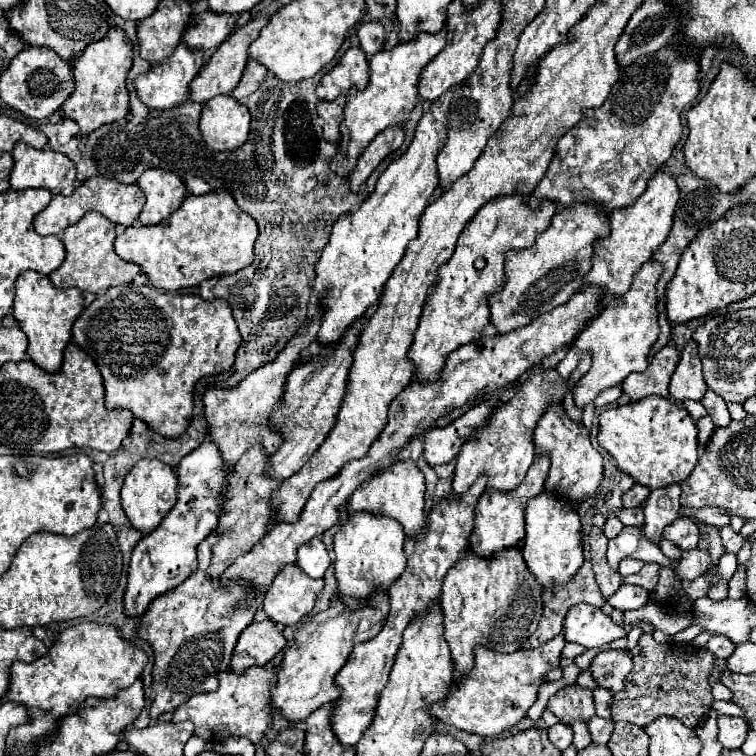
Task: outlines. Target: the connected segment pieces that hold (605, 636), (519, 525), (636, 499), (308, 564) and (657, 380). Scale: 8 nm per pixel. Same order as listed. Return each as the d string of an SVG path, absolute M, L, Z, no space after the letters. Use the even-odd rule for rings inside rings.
M579 603L569 609L563 621L563 635L567 641L579 643L585 649L597 649L613 639L625 635L625 629L615 625L611 617L593 605Z
M537 455L533 467L529 467L529 471L527 471L521 487L517 487L515 491L509 491L509 493L501 493L501 491L493 491L493 489L483 491L483 495L475 507L475 529L469 537L469 551L473 551L473 555L477 555L481 559L491 559L509 547L521 545L523 535L525 535L527 501L531 497L537 497L543 491L547 473L549 473L549 459L545 455Z
M635 483L635 485L623 495L623 507L627 507L627 509L631 509L631 507L641 507L641 505L645 503L649 491L651 491L649 487L643 487L643 485Z
M311 539L297 551L297 567L301 567L313 579L323 579L329 563L331 559L321 539Z
M673 345L663 347L655 353L649 367L641 373L633 373L623 381L623 393L631 401L645 399L649 395L669 397L669 379L679 361L679 351Z

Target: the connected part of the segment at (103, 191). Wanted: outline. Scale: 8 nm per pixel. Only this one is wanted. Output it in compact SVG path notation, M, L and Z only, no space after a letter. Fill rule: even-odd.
M99 175L99 177L91 177L89 181L81 183L73 191L73 195L69 195L69 197L55 195L51 199L51 203L41 213L35 215L33 227L39 235L61 235L69 225L77 223L87 211L97 211L97 213L105 215L107 219L111 219L113 223L129 227L129 225L135 223L135 219L141 213L143 205L145 205L145 195L143 195L141 187L137 187L137 183L123 185L123 183L117 183L115 179L105 179L103 175Z

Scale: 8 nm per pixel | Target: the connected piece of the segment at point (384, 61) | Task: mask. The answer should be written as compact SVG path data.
M447 25L439 33L419 33L415 39L395 45L389 51L379 51L369 57L369 85L363 91L349 91L345 105L345 121L341 123L341 143L339 153L333 159L333 171L339 175L349 175L357 163L359 153L373 141L377 133L393 125L405 125L413 107L419 101L419 77L429 61L445 47Z

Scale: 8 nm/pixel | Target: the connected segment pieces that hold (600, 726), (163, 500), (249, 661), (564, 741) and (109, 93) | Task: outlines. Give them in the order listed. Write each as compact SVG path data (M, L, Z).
M593 717L587 723L587 729L591 733L591 743L595 745L607 745L609 735L613 733L613 721L611 719L601 719L601 717Z
M141 459L133 465L129 475L125 477L123 489L121 489L121 507L125 515L129 517L131 525L141 531L143 535L151 533L161 519L171 511L171 507L177 503L177 475L175 471L159 461L159 459Z
M271 619L253 621L237 639L231 669L235 673L243 673L247 667L269 663L283 647L287 639L277 629L277 623Z
M557 723L557 725L549 727L547 733L549 733L549 741L551 741L557 749L563 751L563 749L567 749L567 747L571 745L571 739L573 739L571 727L567 727L567 725L563 725L563 723Z
M111 27L105 39L91 43L85 51L81 51L81 55L71 61L75 93L63 103L63 111L79 125L81 135L89 135L107 123L79 123L79 119L123 119L129 113L129 91L125 87L125 79L131 63L133 47L121 27Z

